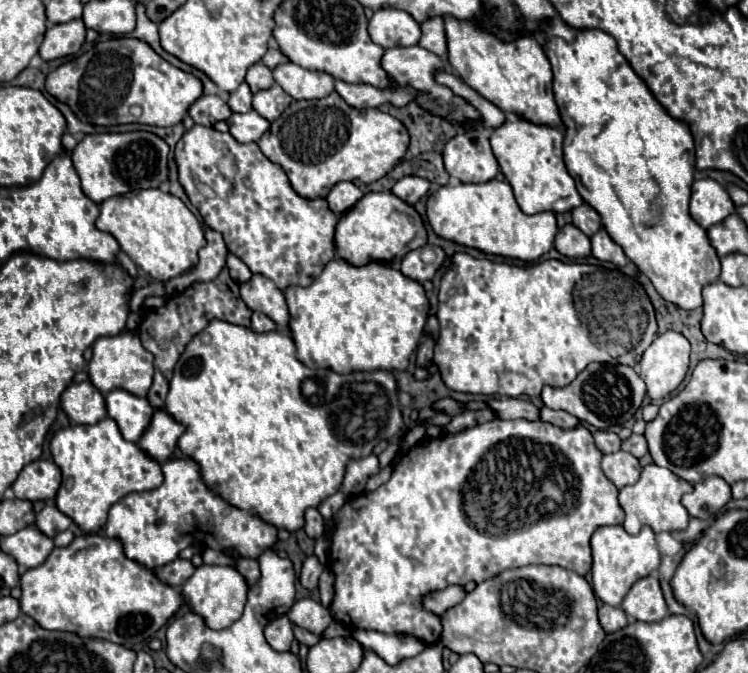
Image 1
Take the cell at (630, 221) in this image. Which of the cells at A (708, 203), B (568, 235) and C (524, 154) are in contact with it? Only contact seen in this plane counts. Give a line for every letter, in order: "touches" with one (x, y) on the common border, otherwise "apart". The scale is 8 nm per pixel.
A: touches (689, 209)
B: apart
C: touches (567, 168)

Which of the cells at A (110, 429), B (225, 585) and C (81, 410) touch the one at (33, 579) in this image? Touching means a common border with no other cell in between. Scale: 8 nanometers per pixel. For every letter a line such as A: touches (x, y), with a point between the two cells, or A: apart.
A: touches (90, 532)
B: touches (183, 596)
C: apart

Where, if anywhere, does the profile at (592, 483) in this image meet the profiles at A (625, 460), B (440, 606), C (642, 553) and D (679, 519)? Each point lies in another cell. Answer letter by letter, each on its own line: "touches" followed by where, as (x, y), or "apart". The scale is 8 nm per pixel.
A: touches (605, 474)
B: touches (432, 592)
C: touches (590, 541)
D: touches (620, 507)

